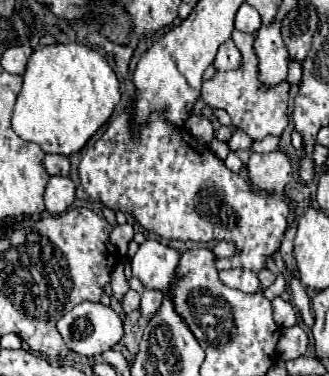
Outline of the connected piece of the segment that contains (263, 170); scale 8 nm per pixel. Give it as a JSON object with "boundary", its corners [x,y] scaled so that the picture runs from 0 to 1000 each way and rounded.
{"boundary":[[[830,399],[830,404],[799,404],[799,410],[763,410],[757,431],[751,431],[751,457],[763,484],[805,505],[805,511],[860,511],[866,489],[884,484],[884,420],[866,399]]]}

